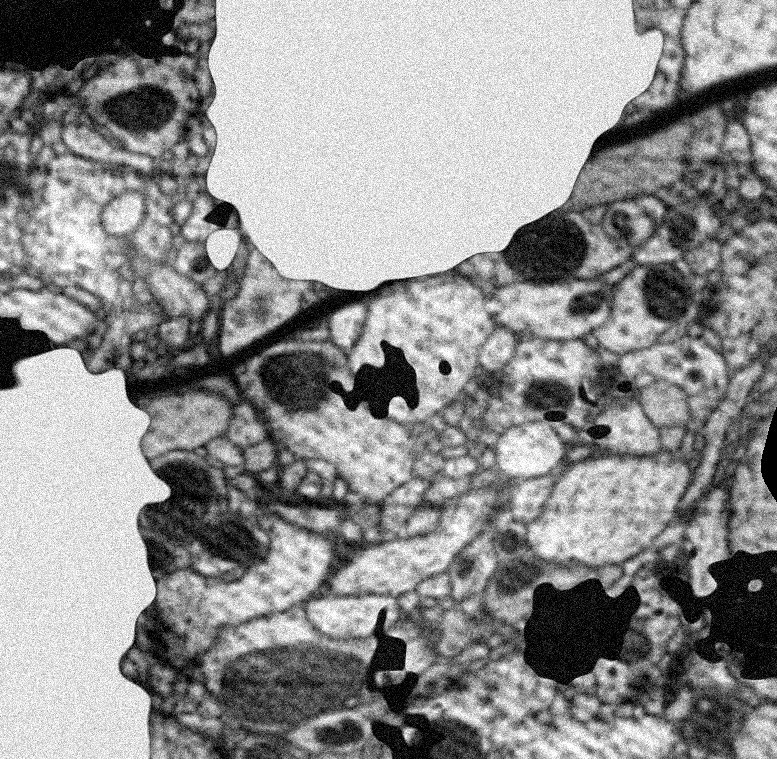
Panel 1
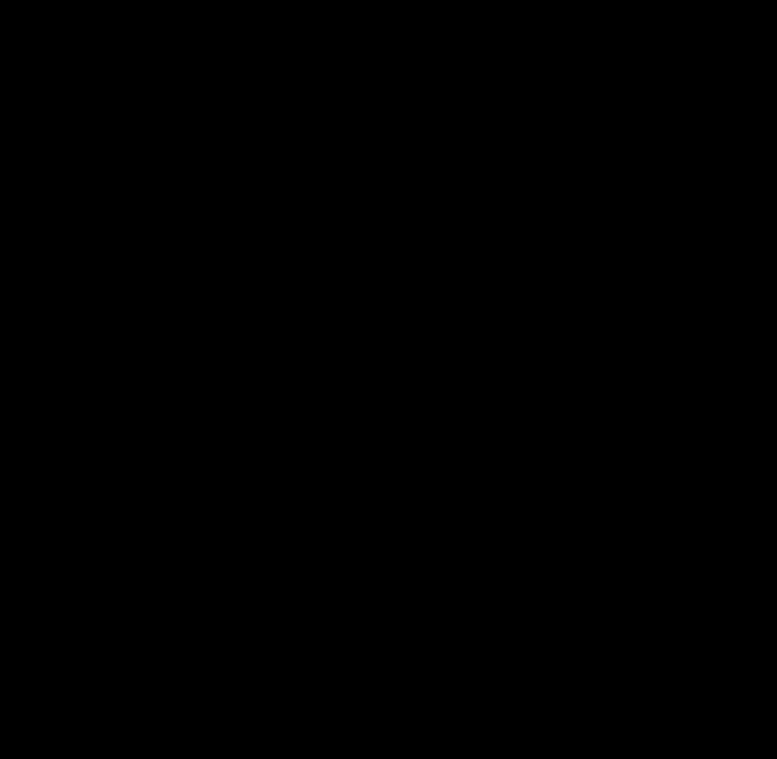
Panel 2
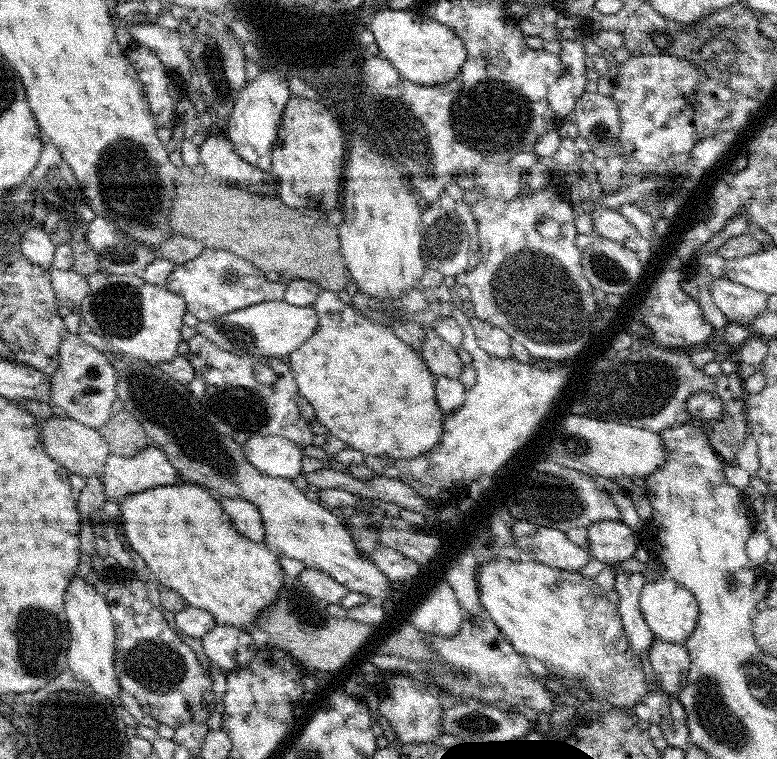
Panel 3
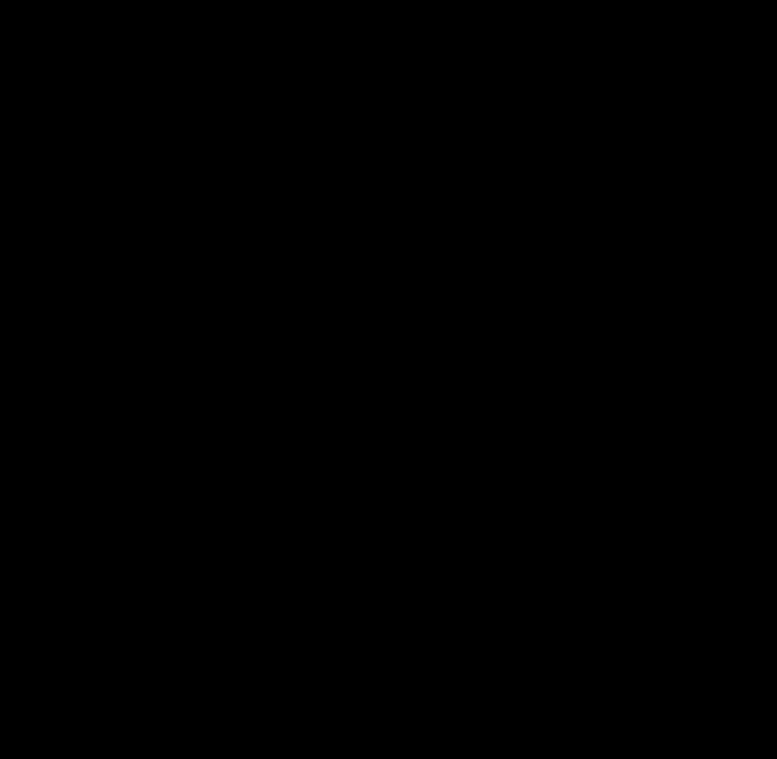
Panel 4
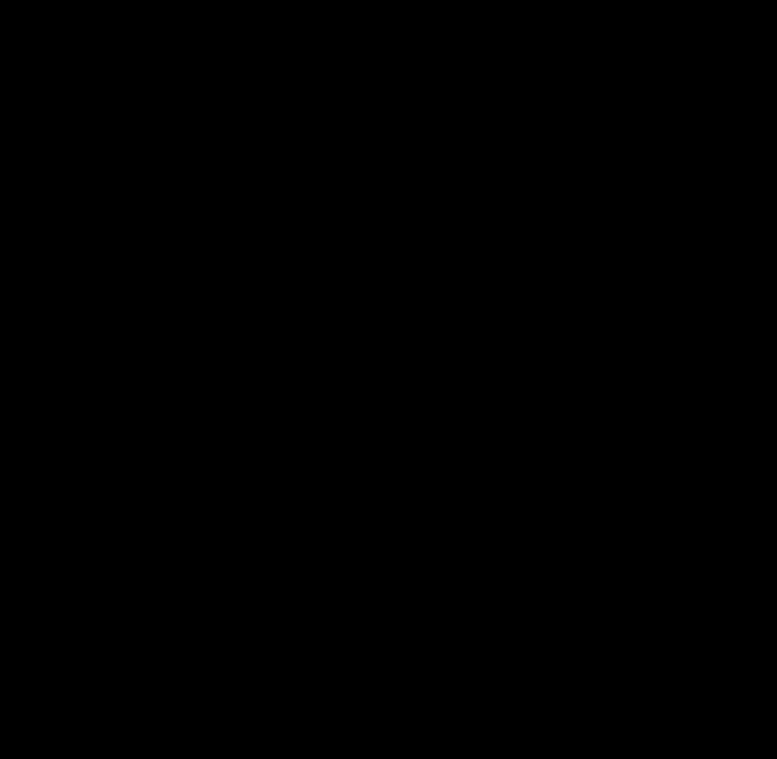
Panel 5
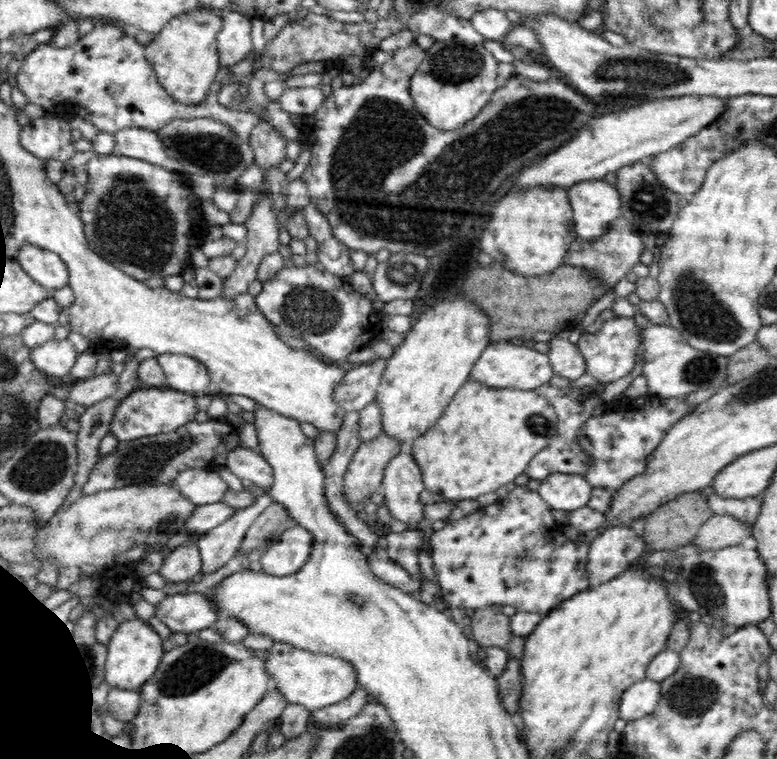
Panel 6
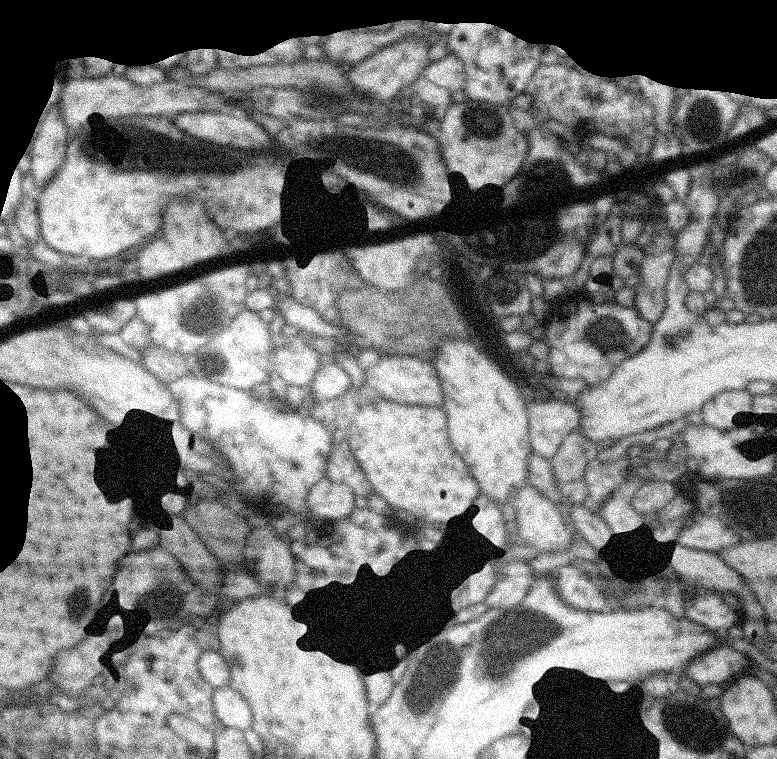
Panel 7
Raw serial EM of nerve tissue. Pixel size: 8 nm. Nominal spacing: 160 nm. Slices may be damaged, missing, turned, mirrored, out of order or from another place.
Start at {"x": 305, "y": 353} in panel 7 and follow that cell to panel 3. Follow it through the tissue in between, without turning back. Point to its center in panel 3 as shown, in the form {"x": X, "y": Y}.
{"x": 219, "y": 282}

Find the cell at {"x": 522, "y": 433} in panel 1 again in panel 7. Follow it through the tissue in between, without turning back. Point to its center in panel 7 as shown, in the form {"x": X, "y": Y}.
{"x": 331, "y": 500}

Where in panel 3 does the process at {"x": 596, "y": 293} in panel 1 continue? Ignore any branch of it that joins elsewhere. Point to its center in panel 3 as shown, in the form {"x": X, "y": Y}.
{"x": 270, "y": 330}

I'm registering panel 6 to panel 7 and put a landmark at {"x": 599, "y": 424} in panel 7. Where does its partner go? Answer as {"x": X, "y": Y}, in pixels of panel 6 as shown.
{"x": 298, "y": 393}

